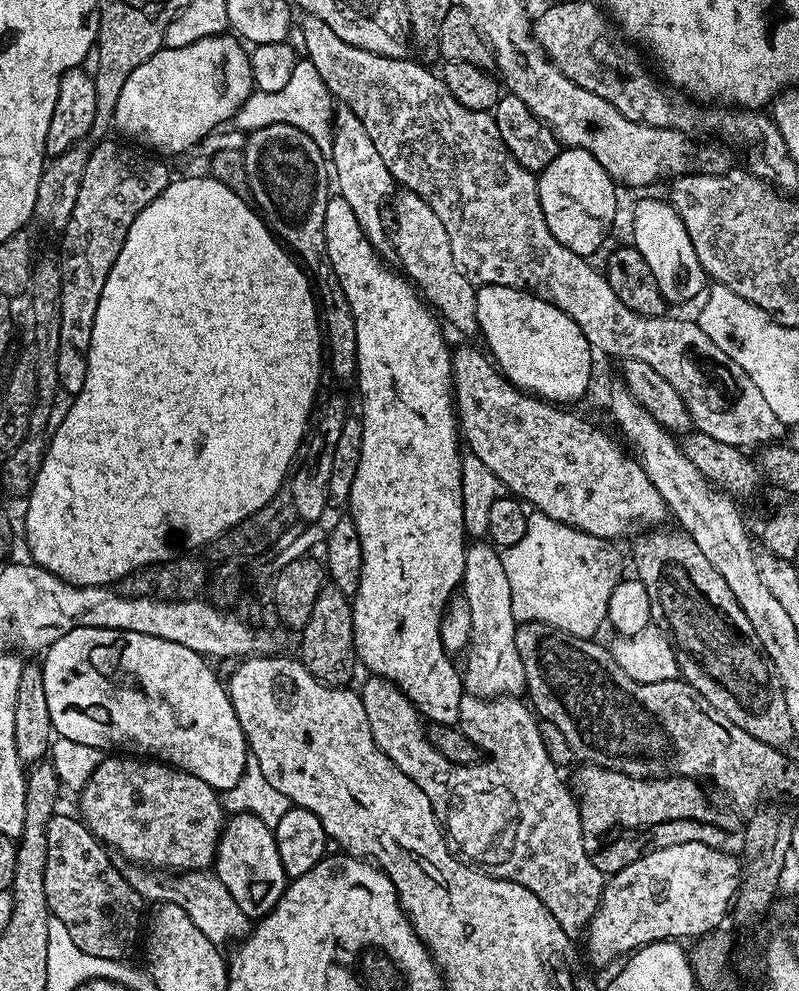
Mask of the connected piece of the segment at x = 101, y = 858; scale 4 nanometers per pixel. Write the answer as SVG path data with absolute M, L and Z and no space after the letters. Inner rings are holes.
M54 815L46 826L46 902L48 903L49 913L57 916L66 924L66 928L74 942L88 950L94 949L94 952L100 958L124 960L128 956L126 955L127 952L132 948L132 943L136 940L136 935L140 932L140 904L142 905L142 897L134 890L134 886L130 886L130 882L125 878L123 871L119 867L116 869L112 865L112 860L108 857L110 855L109 849L92 835L91 830L83 819L73 816Z

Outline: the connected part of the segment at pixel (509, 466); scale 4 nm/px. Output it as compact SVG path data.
M460 348L452 352L452 383L454 385L454 408L458 413L458 428L462 433L462 440L466 445L467 451L471 455L478 457L484 463L485 469L489 473L493 472L508 487L505 489L511 495L527 502L529 505L532 503L531 507L533 509L543 512L545 516L554 518L560 524L568 524L571 528L577 528L580 532L597 536L609 542L619 541L619 536L626 535L639 520L644 524L648 524L644 526L660 526L663 525L660 523L664 519L669 519L668 506L664 503L662 494L658 494L658 490L654 490L654 482L650 482L650 478L646 474L644 467L640 465L639 459L633 458L631 455L629 455L630 457L624 456L623 450L606 433L598 428L592 428L590 421L583 420L582 417L568 412L572 410L561 410L557 405L549 401L541 400L531 394L525 394L504 377L503 372L496 367L495 363L481 349L480 352L476 348Z

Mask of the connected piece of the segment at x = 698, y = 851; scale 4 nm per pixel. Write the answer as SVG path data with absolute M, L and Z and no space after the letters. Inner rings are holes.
M682 842L678 846L666 846L638 858L638 862L630 862L630 866L615 873L605 883L598 910L592 915L592 921L586 929L587 963L592 965L608 964L616 959L619 961L625 954L631 954L655 940L680 942L683 941L683 936L699 938L715 933L719 929L716 927L723 922L724 915L733 907L736 892L740 889L741 875L741 861L733 853L719 852L702 842Z

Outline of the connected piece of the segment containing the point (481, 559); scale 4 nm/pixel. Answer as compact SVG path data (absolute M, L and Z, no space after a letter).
M491 543L467 545L464 553L464 579L462 593L468 599L468 636L472 645L468 648L468 669L463 669L462 679L464 691L472 696L511 696L520 694L528 687L526 670L522 666L515 646L515 630L518 621L514 618L512 599L510 598L510 582L506 579L506 570L502 567L502 558Z

